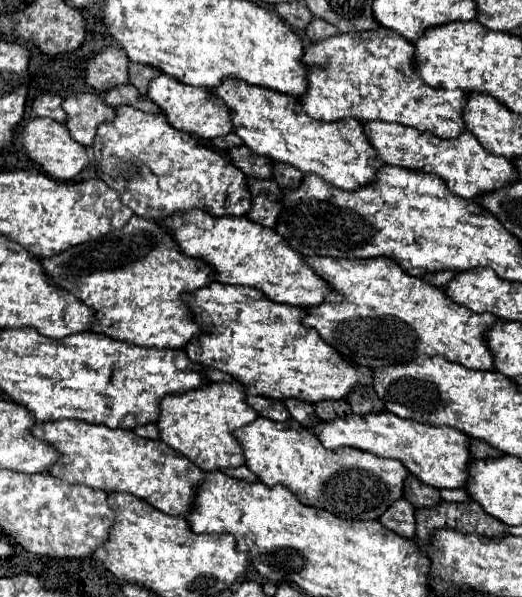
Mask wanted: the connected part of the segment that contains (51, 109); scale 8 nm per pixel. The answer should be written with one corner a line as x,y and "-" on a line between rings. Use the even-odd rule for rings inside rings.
47,93
47,95
41,95
33,101
33,111
37,113
37,117
51,117
51,119
63,123
67,119
67,115
65,115
61,103
63,103
61,97

